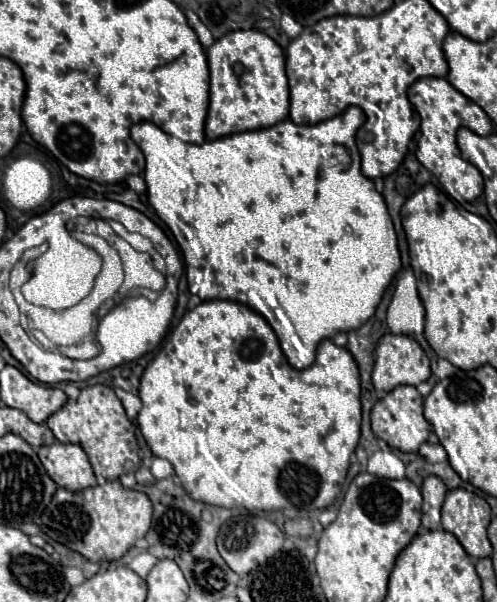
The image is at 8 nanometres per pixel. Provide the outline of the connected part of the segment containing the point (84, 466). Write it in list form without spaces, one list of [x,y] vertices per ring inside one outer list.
[[[55,441],[53,445],[39,449],[39,459],[51,479],[63,489],[83,491],[97,485],[93,467],[79,445]]]

